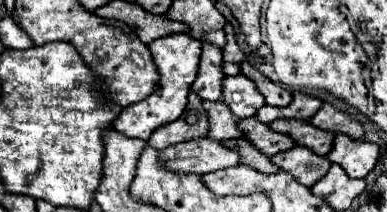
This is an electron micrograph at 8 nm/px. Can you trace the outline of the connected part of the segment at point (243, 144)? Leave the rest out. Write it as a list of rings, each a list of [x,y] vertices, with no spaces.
[[[236,138],[236,140],[226,140],[224,144],[228,144],[230,148],[236,148],[242,156],[242,164],[248,164],[260,172],[280,172],[280,168],[270,160],[270,156],[264,156],[250,140],[246,138]]]

